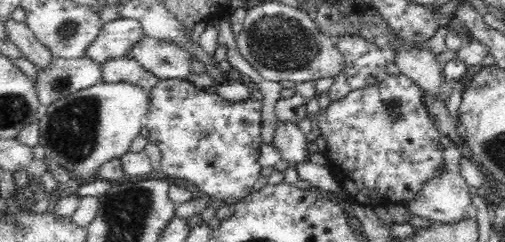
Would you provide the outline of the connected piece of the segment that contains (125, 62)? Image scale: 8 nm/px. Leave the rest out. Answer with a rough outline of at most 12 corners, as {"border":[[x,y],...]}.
{"border":[[128,56],[102,63],[106,83],[133,83],[146,91],[160,81]]}

